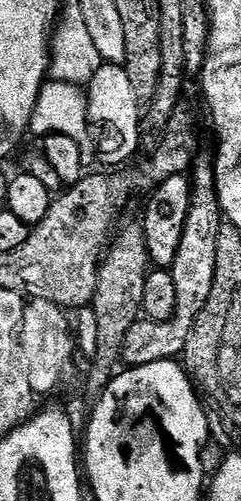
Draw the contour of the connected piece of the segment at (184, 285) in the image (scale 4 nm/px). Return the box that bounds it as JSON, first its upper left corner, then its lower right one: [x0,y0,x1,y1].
[122,152,224,367]

